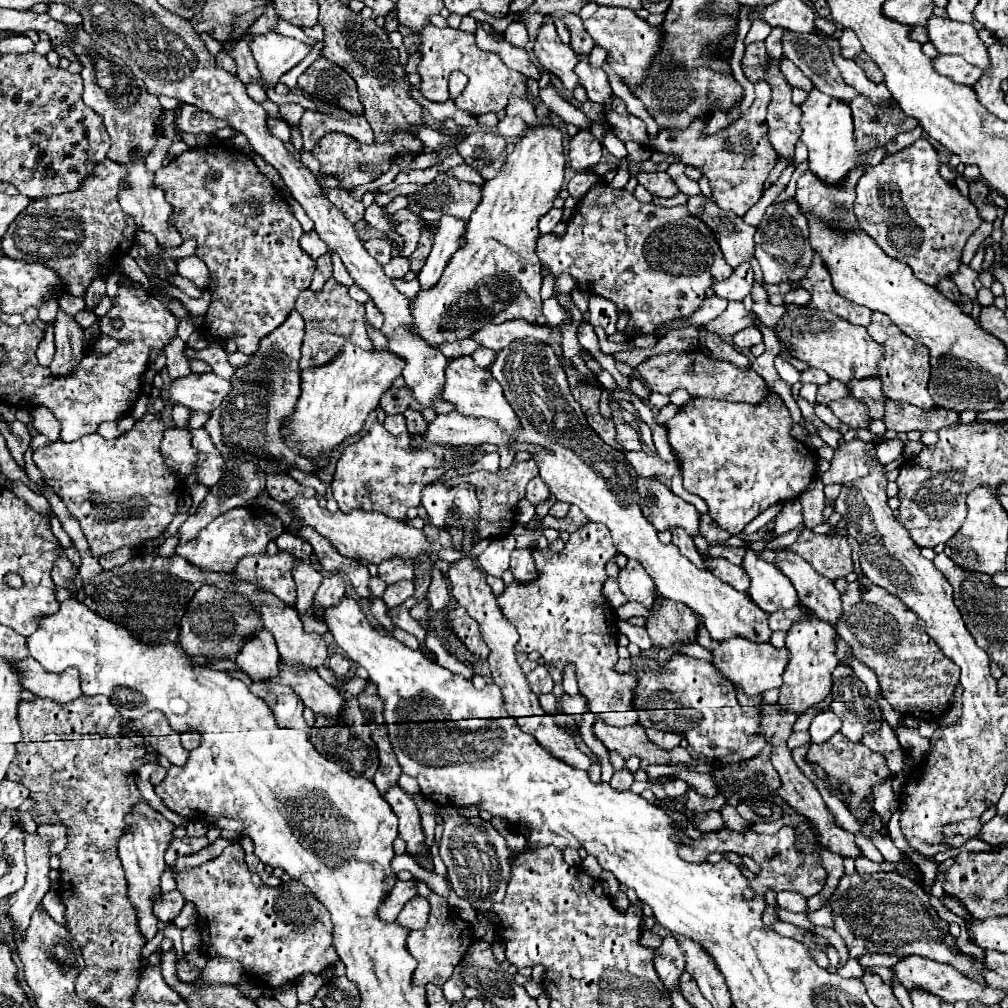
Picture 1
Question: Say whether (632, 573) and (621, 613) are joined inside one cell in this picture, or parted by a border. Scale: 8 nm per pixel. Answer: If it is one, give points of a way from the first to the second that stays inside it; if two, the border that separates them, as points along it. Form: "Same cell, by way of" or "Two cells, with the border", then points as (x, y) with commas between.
Two cells, with the border (628, 601), (641, 603), (643, 606), (645, 606), (645, 608), (650, 609)

